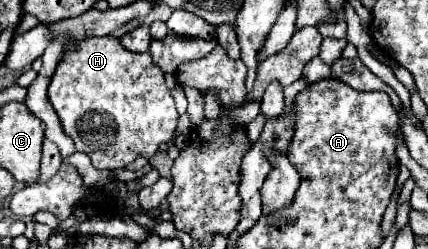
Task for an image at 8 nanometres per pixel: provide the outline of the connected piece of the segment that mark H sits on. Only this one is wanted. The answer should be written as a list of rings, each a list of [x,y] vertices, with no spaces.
[[[110,35],[88,37],[78,45],[70,45],[50,81],[48,99],[62,123],[64,133],[74,141],[76,151],[86,153],[96,169],[124,169],[136,157],[150,159],[162,143],[174,139],[178,113],[170,89],[164,83],[164,73],[152,63],[148,53],[132,55]]]

